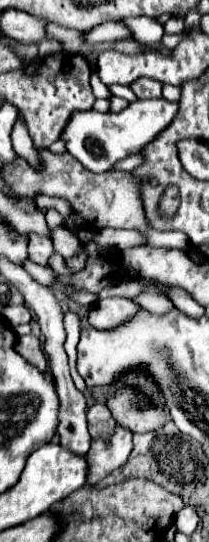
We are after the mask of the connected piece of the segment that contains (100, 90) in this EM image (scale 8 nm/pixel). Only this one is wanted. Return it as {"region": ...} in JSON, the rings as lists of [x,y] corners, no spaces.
{"region":[[[97,72],[91,74],[91,86],[93,86],[93,94],[95,94],[95,98],[111,98],[109,88],[99,80],[99,74],[97,74]]]}

